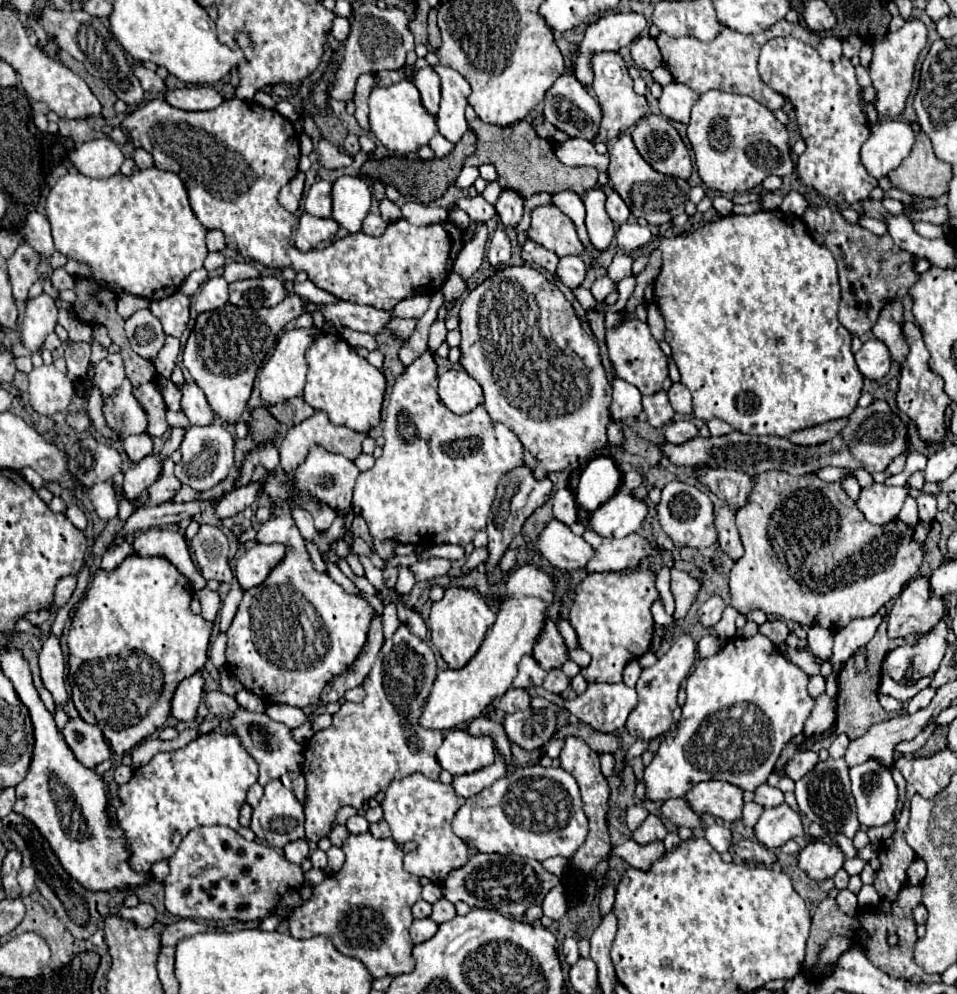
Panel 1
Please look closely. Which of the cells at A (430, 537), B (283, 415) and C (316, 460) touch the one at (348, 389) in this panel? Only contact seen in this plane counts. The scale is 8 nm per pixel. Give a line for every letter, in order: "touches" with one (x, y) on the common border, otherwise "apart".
A: touches (382, 410)
B: touches (308, 404)
C: apart

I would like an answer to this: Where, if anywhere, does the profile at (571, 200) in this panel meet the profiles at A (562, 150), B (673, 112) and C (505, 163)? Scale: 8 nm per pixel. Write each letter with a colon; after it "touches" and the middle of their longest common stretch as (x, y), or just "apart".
A: apart
B: apart
C: touches (566, 190)

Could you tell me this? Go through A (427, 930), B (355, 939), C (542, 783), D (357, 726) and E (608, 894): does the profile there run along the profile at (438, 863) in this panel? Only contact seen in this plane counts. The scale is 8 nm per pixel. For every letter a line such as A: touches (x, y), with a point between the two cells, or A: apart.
A: apart
B: touches (407, 854)
C: touches (454, 832)
D: touches (411, 774)
E: apart

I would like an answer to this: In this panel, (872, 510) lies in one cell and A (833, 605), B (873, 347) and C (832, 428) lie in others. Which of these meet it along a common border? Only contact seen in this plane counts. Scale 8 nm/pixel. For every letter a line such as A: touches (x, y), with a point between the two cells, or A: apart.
A: touches (869, 520)
B: apart
C: apart

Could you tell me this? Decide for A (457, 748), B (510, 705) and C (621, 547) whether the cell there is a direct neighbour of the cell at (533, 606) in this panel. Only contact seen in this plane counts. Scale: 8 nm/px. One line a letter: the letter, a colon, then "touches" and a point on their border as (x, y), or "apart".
A: touches (454, 727)
B: touches (504, 693)
C: apart

